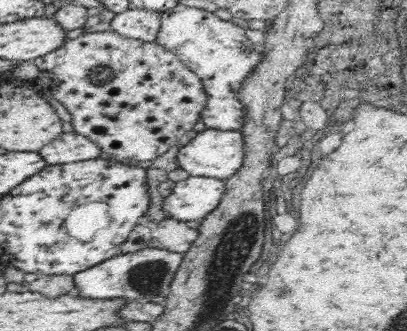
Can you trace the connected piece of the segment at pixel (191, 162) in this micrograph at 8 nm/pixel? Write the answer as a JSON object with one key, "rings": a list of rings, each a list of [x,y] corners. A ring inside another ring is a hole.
{"rings":[[[213,128],[196,134],[195,138],[177,154],[179,168],[186,170],[191,176],[204,176],[224,182],[242,168],[244,156],[244,141],[240,131]]]}

